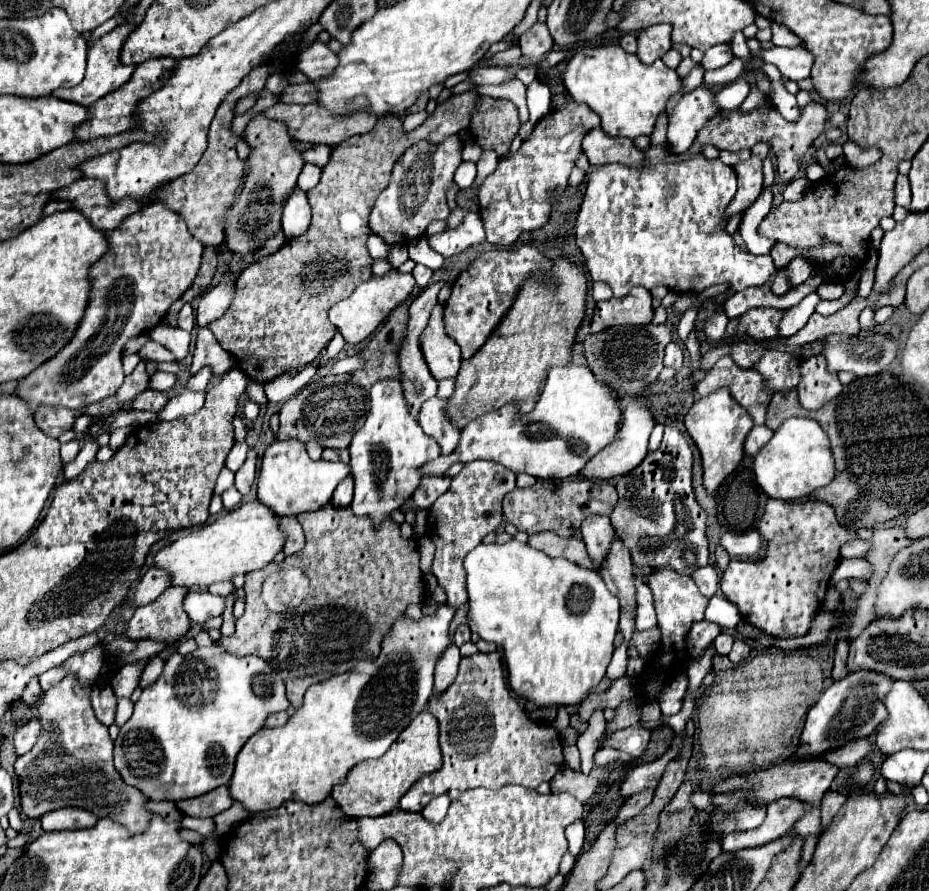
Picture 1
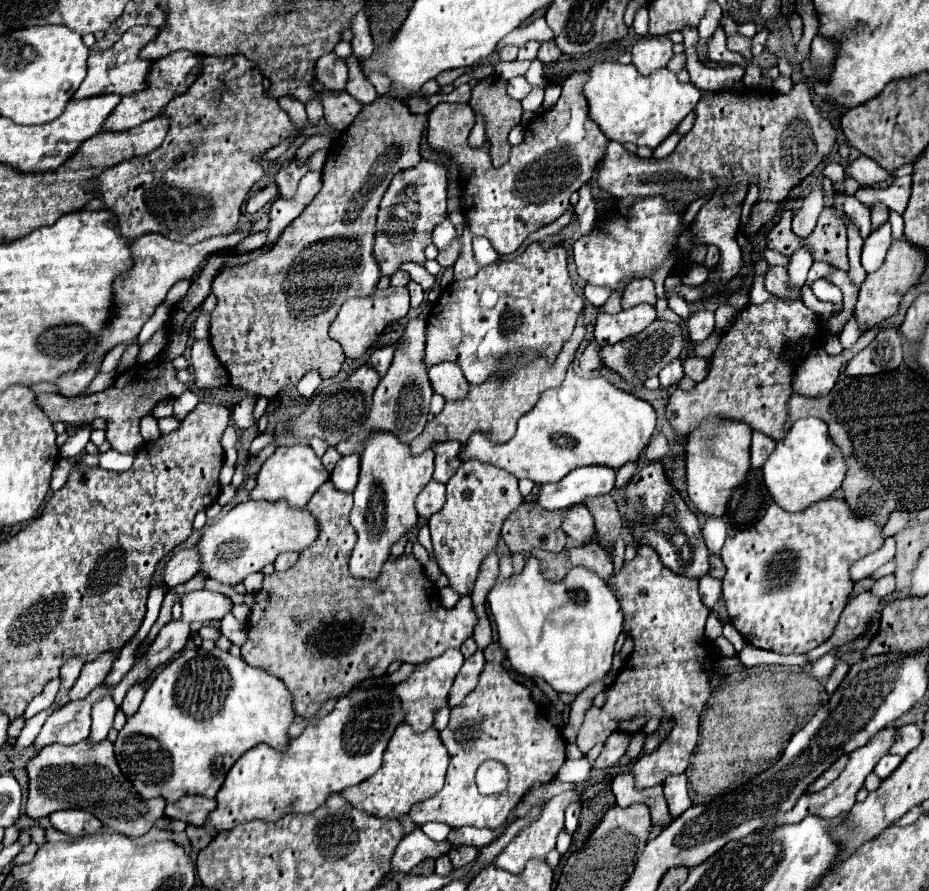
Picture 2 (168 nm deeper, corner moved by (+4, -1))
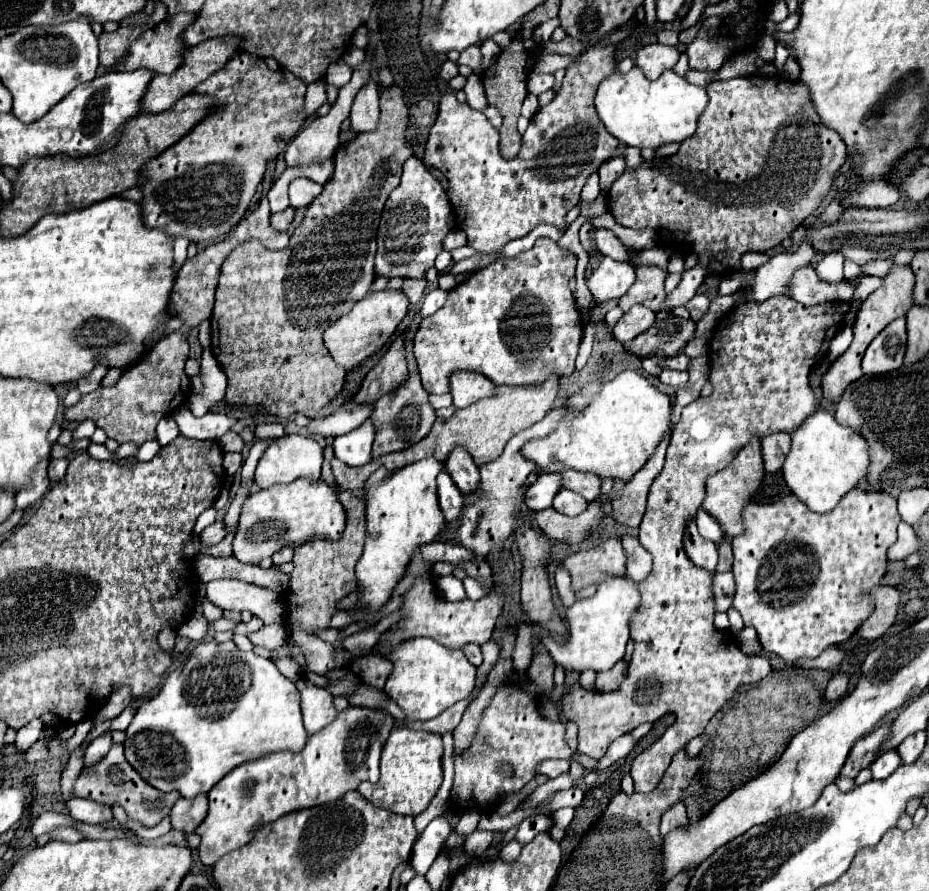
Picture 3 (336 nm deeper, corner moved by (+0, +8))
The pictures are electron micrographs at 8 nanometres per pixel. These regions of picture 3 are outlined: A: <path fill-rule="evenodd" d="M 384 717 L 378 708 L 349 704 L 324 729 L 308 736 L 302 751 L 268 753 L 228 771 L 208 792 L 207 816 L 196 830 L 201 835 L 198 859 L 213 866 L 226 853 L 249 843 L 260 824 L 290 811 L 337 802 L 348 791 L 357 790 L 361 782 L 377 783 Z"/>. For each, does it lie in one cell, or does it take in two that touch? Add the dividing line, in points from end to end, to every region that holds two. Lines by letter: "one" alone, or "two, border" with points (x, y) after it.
A: one

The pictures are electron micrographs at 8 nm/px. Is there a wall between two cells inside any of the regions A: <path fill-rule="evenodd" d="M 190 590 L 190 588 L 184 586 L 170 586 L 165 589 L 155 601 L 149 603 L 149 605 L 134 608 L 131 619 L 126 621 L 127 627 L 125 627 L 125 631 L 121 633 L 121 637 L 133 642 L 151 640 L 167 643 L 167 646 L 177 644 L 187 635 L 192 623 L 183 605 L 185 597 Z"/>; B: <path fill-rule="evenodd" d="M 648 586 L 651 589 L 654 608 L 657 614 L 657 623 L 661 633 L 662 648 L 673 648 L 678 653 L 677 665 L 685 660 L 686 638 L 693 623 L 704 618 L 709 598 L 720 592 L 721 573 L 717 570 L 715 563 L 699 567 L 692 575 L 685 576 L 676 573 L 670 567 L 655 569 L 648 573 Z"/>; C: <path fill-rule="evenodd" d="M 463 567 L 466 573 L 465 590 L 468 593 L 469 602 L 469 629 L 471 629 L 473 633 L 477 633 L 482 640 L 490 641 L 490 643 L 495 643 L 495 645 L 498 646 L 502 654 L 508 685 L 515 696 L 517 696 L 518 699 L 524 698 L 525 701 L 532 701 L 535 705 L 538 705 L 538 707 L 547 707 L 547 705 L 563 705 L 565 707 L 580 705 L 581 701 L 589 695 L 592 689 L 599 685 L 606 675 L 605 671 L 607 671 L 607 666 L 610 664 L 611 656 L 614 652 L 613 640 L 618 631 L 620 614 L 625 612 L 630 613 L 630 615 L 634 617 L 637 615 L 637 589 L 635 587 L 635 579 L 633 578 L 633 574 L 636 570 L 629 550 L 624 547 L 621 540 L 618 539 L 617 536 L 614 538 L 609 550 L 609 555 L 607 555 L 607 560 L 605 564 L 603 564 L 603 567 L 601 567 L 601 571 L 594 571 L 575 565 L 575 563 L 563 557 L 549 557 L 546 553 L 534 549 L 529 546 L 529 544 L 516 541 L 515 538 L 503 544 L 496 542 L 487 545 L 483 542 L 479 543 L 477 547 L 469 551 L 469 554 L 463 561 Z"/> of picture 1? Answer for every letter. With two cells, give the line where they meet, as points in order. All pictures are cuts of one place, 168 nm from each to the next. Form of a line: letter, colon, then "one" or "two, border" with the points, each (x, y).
A: one
B: two, border (690, 576), (699, 591), (708, 598)
C: two, border (598, 571), (604, 585), (618, 601), (621, 612)

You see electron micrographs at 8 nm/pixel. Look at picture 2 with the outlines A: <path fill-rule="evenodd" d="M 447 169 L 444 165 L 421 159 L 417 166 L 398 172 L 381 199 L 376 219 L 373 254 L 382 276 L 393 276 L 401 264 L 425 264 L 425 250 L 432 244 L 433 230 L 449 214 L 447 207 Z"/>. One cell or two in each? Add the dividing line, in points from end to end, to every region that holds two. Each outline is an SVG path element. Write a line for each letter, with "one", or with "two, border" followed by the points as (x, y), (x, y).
A: one

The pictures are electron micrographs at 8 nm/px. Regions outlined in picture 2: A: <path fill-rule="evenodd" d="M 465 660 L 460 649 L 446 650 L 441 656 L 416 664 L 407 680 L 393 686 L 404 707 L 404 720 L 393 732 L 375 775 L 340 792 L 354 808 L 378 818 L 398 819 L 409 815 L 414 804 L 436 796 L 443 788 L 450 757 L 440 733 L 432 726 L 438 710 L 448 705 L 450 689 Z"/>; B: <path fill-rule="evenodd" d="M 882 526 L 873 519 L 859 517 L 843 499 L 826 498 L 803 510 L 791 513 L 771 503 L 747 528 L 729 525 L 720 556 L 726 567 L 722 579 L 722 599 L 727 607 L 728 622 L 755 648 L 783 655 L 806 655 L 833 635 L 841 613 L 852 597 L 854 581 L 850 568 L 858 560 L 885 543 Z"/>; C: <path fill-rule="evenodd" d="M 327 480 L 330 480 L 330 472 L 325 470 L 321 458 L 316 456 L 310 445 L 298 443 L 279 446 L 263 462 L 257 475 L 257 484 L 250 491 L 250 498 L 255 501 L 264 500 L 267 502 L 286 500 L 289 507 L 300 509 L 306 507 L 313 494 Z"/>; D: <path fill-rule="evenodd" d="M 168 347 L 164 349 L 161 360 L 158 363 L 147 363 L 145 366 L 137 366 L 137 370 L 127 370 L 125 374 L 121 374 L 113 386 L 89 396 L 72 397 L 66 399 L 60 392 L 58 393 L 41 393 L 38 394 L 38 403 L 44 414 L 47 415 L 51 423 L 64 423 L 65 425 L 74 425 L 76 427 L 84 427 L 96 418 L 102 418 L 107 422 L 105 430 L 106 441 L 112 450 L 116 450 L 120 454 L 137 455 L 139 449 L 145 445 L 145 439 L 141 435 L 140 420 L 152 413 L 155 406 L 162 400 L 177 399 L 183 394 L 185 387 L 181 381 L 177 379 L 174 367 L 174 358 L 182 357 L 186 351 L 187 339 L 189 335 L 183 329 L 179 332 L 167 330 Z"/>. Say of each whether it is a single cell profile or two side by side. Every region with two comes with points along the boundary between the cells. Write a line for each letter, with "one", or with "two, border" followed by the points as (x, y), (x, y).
A: two, border (403, 723), (406, 723), (417, 733), (421, 733), (431, 727)
B: one
C: one
D: one

